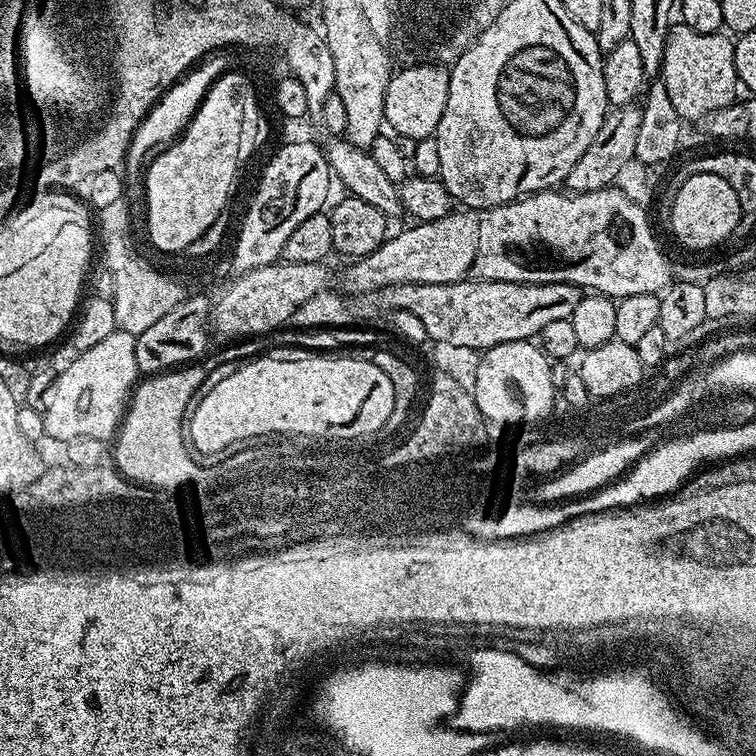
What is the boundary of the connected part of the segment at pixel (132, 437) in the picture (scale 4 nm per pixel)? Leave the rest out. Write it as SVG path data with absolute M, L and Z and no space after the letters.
M244 338L239 342L229 343L232 345L222 349L220 355L209 355L203 362L193 362L141 379L129 399L118 435L114 440L114 467L117 472L133 485L145 484L148 490L178 489L184 483L191 482L193 477L201 476L201 461L194 455L186 439L186 421L196 400L196 391L221 361L247 361L261 351L260 343L256 338Z

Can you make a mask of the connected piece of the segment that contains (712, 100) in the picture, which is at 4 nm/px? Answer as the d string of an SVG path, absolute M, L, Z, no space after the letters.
M679 22L669 27L659 75L666 82L666 94L670 94L670 102L674 102L674 110L678 110L681 121L703 121L704 117L718 110L729 108L737 99L738 81L734 66L736 45L727 38L720 32L698 34L698 30L690 30L690 26Z

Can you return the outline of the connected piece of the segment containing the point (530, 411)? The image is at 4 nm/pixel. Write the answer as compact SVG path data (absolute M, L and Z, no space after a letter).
M532 340L502 342L493 348L483 349L477 368L476 404L485 421L494 422L505 417L511 419L515 415L531 415L535 420L544 420L551 414L555 400L558 400L558 389L551 382L551 363Z

